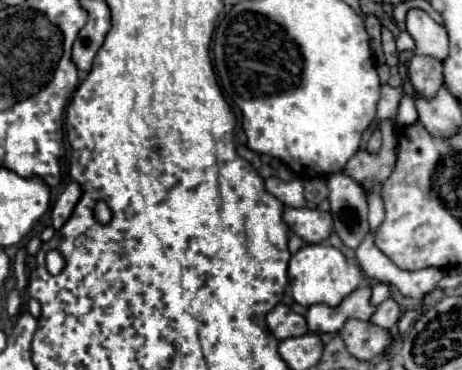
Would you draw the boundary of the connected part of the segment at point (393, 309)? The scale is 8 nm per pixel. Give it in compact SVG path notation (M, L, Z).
M386 299L384 303L378 305L370 323L378 325L378 327L384 327L384 329L392 329L400 321L400 315L402 315L400 305L394 299Z

